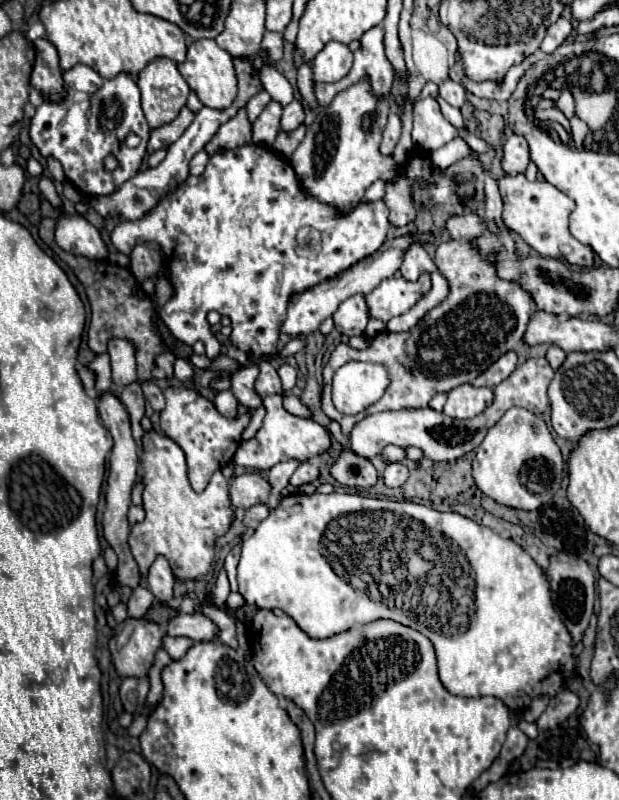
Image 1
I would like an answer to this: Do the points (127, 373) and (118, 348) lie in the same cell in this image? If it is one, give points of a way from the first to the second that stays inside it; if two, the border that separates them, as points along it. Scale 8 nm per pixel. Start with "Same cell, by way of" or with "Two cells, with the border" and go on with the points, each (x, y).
Same cell, by way of (126, 360)

